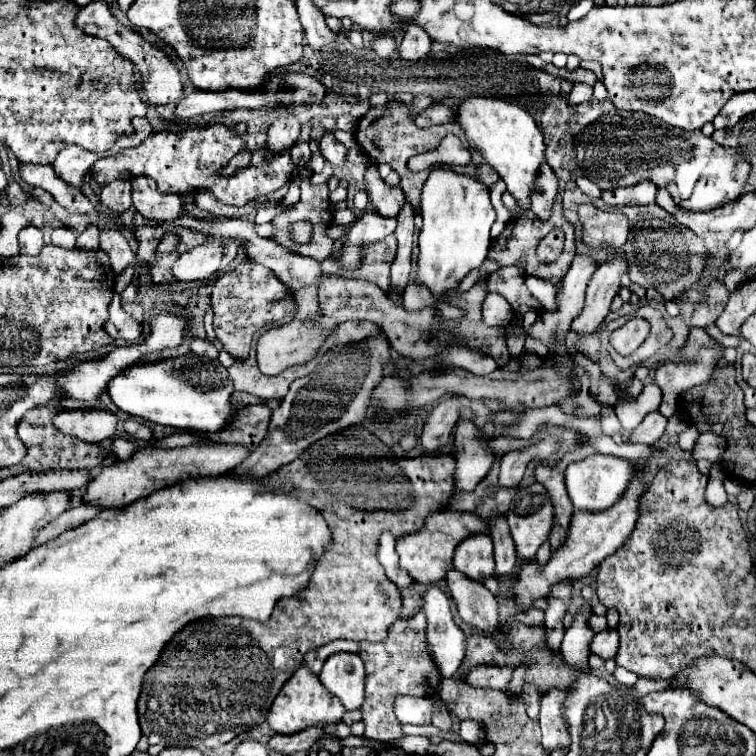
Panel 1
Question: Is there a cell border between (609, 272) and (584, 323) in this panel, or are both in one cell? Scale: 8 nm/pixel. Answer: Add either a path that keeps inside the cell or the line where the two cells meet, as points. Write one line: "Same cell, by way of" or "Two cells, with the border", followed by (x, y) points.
Same cell, by way of (588, 317)

